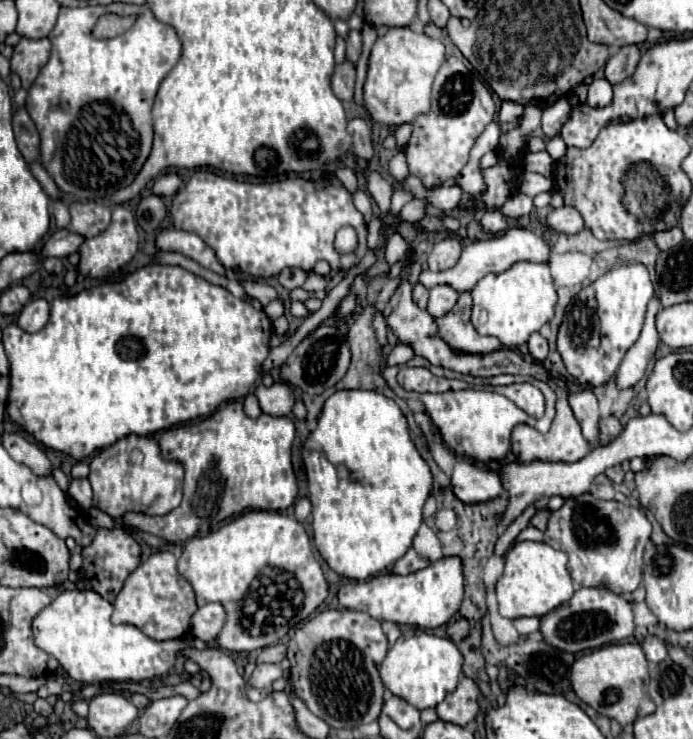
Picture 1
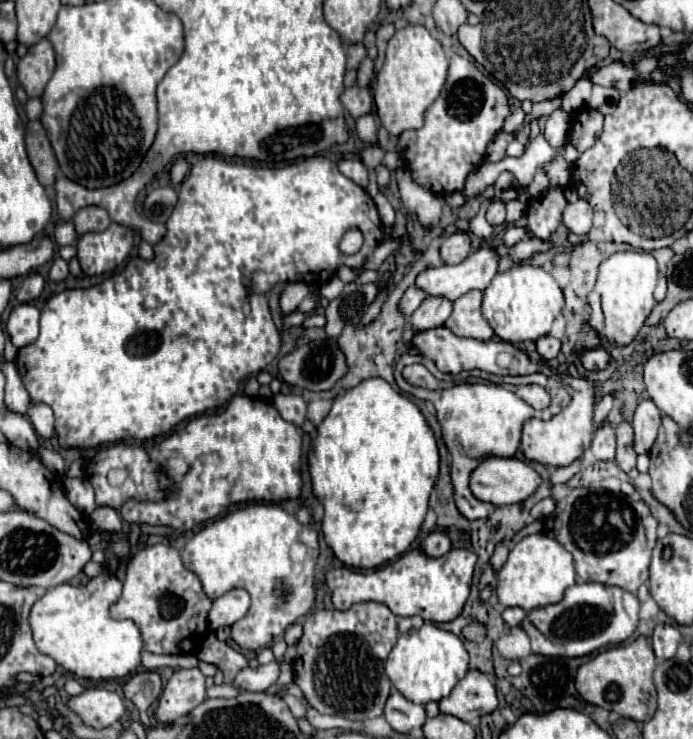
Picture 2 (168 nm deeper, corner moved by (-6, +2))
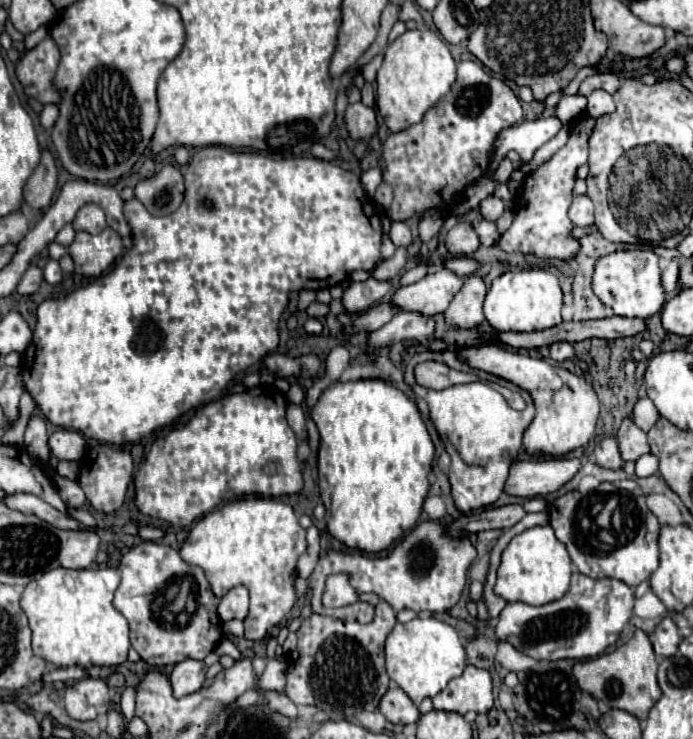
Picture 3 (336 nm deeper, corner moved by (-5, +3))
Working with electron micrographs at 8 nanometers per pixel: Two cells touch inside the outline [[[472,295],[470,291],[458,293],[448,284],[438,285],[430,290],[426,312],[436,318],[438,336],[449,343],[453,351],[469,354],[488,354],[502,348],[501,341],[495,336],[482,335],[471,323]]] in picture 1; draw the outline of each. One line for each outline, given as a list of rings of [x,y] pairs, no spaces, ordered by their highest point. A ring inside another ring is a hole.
[[[448,284],[438,285],[430,290],[426,312],[433,318],[441,318],[448,314],[455,303],[457,303],[459,293]]]
[[[470,291],[459,293],[457,303],[445,316],[437,318],[438,336],[449,343],[453,351],[469,354],[488,354],[502,348],[501,341],[495,336],[482,335],[471,323],[472,295]]]

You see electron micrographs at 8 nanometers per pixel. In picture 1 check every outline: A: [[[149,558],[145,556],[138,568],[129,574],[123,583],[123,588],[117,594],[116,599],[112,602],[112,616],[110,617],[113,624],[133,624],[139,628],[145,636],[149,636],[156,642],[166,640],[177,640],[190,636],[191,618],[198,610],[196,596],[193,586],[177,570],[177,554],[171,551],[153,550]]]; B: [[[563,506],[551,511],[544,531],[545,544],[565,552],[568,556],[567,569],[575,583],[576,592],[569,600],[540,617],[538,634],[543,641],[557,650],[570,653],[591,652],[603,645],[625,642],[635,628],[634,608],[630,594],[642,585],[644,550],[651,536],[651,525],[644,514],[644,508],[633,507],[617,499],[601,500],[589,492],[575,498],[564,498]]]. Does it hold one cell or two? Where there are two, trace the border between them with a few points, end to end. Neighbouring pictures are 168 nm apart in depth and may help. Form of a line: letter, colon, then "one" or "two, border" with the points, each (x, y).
A: one
B: two, border (577, 587), (606, 586), (616, 593), (628, 597)

